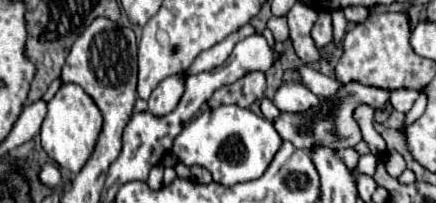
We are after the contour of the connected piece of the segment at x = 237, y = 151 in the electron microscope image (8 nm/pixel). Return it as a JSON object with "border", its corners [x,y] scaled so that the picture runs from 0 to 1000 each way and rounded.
{"border":[[[507,517],[498,537],[470,537],[456,576],[429,606],[401,685],[397,754],[433,823],[475,823],[493,901],[539,911],[594,882],[612,842],[644,704],[649,685],[622,596],[548,517]]]}

